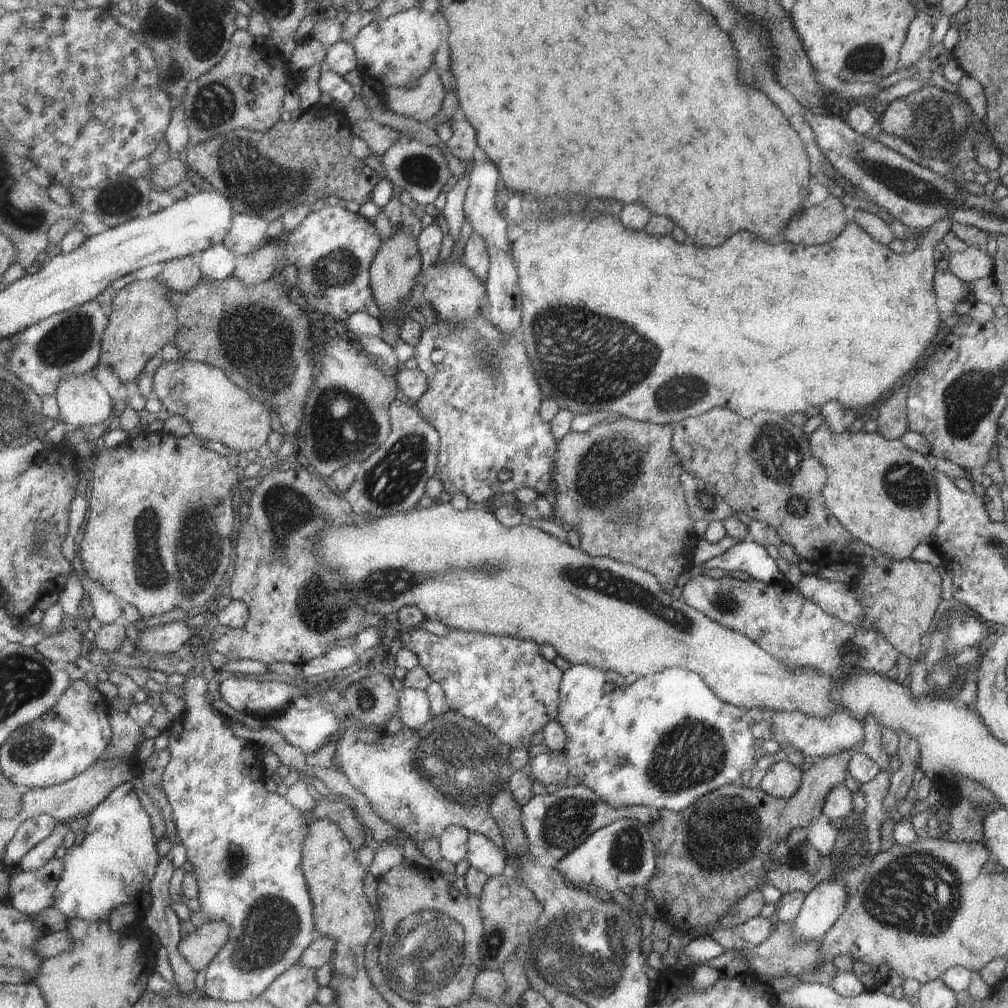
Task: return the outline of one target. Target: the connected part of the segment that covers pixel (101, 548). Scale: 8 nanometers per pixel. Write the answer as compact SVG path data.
M163 428L161 431L152 433L143 432L136 438L127 438L118 447L104 448L100 451L94 463L90 465L90 469L93 488L89 501L87 525L79 554L82 558L85 574L94 582L99 583L104 590L112 593L121 604L128 603L134 606L142 618L145 619L161 616L161 614L171 612L175 608L193 613L199 607L205 606L211 598L216 597L215 592L218 592L223 576L228 575L235 551L235 542L231 542L231 538L229 538L231 532L235 530L235 510L233 510L233 492L231 488L238 484L239 478L237 478L237 474L231 466L230 458L209 450L194 433L183 438L173 436Z

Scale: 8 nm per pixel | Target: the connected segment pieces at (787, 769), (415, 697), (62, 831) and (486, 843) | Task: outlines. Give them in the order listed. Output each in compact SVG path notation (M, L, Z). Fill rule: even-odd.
M775 762L765 771L758 788L777 799L791 798L802 780L802 772L789 762Z
M407 687L401 694L401 722L411 730L423 730L433 717L429 696L423 690Z
M58 823L53 834L46 840L43 840L41 844L37 844L37 846L21 860L18 870L23 872L36 872L43 868L45 864L49 864L51 860L54 860L53 858L55 858L57 850L61 848L67 832L69 832L69 826L64 823Z
M473 832L469 836L466 860L471 867L477 868L489 877L510 875L507 854L499 850L491 838L479 832Z

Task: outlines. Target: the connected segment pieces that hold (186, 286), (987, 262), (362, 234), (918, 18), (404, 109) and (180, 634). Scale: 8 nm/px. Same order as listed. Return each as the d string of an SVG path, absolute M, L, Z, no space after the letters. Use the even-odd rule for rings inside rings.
M191 256L177 259L161 264L162 271L156 276L157 280L165 284L169 291L189 292L201 281L201 270Z
M967 247L963 252L950 253L947 269L965 283L992 277L993 258L985 250Z
M330 201L314 209L296 230L291 233L283 233L282 240L286 246L287 261L292 263L298 272L297 286L307 297L309 305L316 312L321 312L324 318L347 321L357 312L369 312L371 316L375 316L380 321L382 327L387 324L397 324L401 327L409 314L417 310L412 299L403 302L403 306L395 312L381 310L380 304L376 302L372 292L370 270L384 242L380 238L380 232L365 216L358 213L353 214Z
M925 4L925 8L916 13L908 27L906 38L899 52L897 62L899 68L907 68L907 66L919 62L925 48L929 46L929 36L936 16L937 12L933 4Z
M434 63L415 87L387 87L384 95L379 98L386 108L417 121L425 121L426 117L439 114L447 92Z
M186 621L171 622L160 626L145 627L139 634L136 648L148 654L162 654L166 657L181 650L181 646L191 645L198 629L192 629Z

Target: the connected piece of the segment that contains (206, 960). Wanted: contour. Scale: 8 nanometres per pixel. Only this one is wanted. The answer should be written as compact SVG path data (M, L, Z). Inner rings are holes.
M208 921L191 934L183 934L178 950L195 972L206 970L211 962L225 950L231 928L225 922Z

